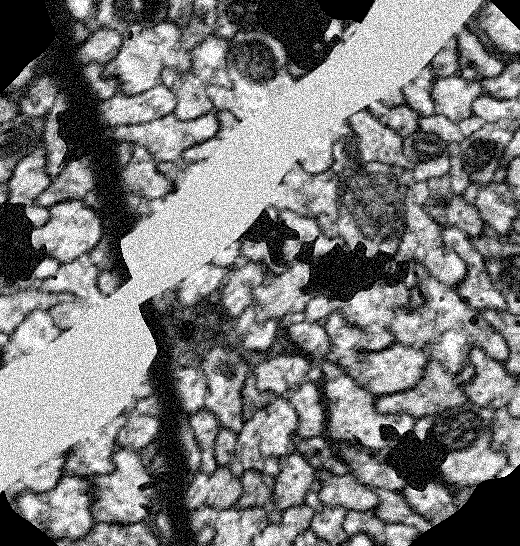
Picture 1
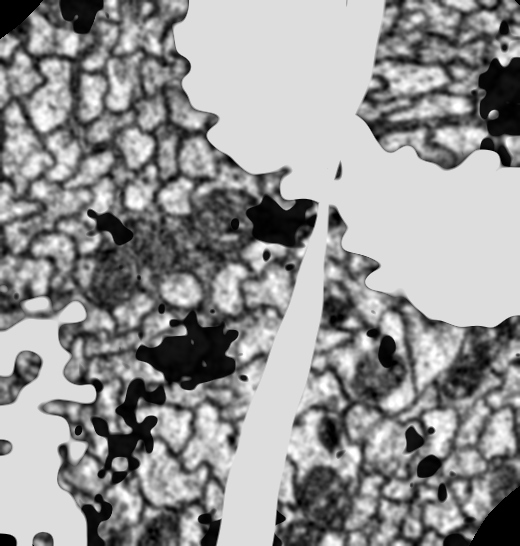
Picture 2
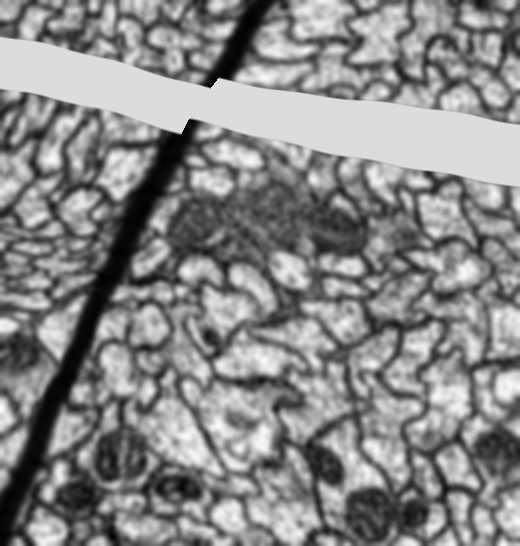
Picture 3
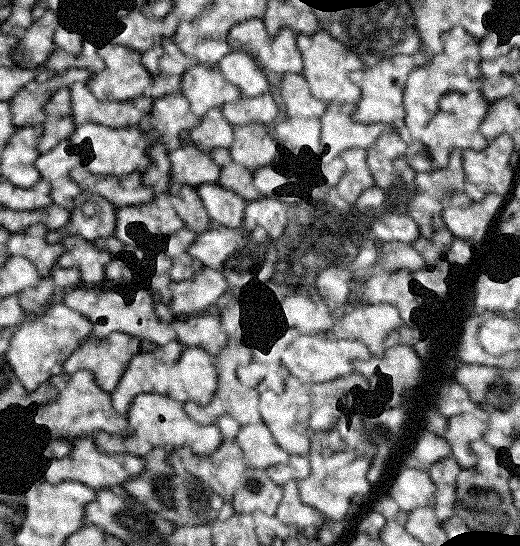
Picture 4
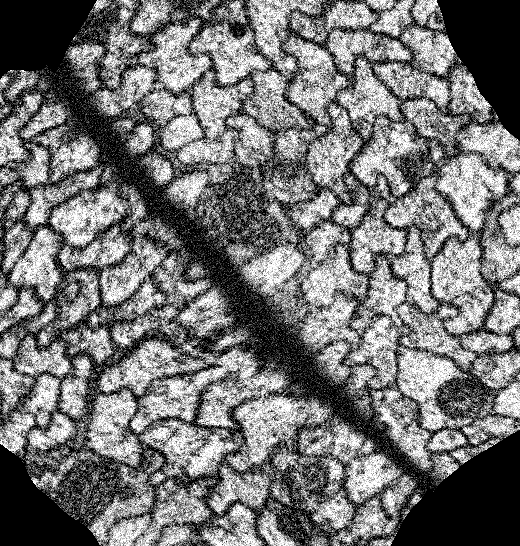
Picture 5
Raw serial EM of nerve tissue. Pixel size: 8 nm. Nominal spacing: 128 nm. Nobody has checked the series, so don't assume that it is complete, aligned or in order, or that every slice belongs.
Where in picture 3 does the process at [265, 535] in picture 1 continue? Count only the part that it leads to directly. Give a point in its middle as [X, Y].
[73, 209]

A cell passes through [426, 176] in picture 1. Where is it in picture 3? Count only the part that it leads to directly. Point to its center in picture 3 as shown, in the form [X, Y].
[228, 518]

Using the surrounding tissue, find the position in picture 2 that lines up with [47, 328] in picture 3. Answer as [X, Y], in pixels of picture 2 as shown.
[515, 140]

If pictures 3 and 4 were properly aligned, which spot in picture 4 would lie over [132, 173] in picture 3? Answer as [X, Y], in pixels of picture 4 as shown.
[110, 143]

